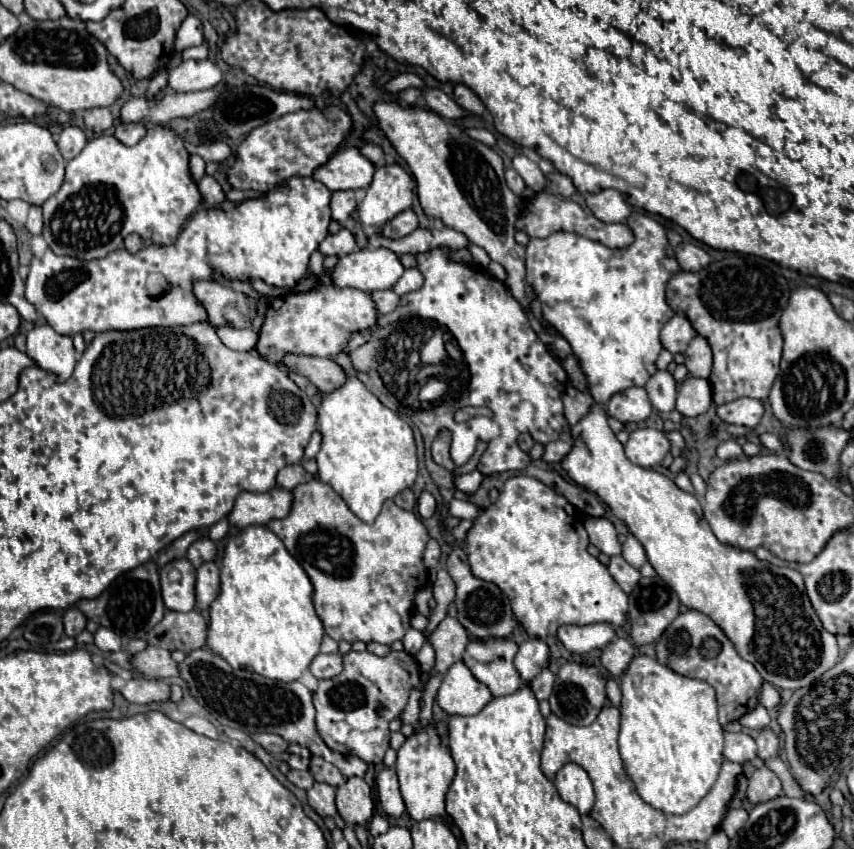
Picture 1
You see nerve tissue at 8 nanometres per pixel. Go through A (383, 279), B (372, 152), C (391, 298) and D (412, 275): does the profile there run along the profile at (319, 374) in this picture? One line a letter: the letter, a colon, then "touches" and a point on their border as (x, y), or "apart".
A: apart
B: apart
C: apart
D: apart

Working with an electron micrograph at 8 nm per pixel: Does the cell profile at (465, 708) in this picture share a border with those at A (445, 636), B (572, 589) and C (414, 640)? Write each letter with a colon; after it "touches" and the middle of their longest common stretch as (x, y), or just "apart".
A: touches (452, 664)
B: apart
C: apart

